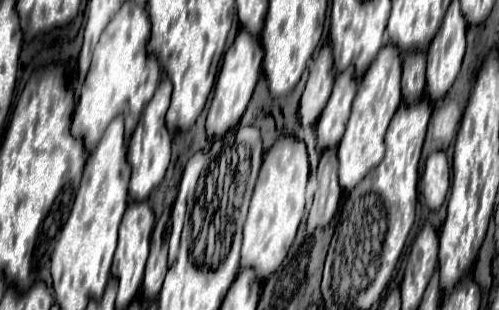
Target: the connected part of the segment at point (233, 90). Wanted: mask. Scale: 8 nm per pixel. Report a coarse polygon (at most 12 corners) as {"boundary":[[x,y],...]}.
{"boundary":[[237,33],[215,81],[209,139],[241,121],[261,73],[263,47]]}

